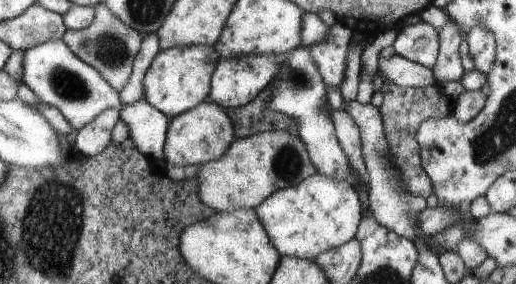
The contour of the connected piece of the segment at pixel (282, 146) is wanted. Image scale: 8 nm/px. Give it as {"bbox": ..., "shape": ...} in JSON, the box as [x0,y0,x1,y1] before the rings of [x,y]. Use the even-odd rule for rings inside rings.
{"bbox":[197,131,317,212],"shape":[[[287,131],[259,132],[236,138],[219,159],[204,163],[197,175],[199,197],[214,212],[254,209],[278,189],[299,185],[317,173],[303,140]]]}

